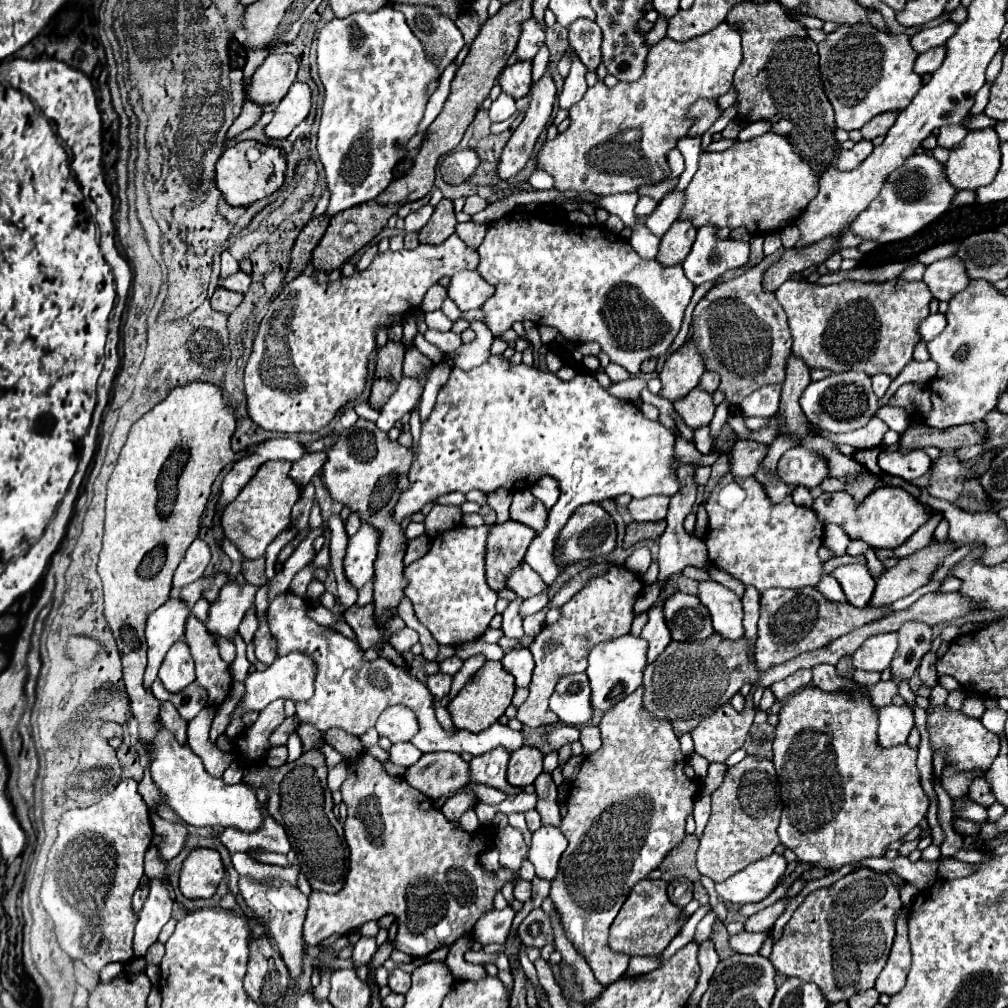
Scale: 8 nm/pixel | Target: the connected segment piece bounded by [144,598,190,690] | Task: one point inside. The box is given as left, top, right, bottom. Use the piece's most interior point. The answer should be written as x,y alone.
166,625

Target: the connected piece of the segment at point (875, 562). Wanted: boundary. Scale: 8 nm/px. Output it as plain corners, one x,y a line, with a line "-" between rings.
868,548
864,556
866,556
867,567
869,568
872,576
877,579
884,571
883,564
876,558
876,554
874,554
874,550
872,550
872,548

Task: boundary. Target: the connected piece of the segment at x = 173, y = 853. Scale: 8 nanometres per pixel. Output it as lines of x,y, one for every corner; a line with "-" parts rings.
152,814
150,816
152,820
152,830
154,834
158,834
162,838
162,844
158,848
160,852
160,860
164,862
170,862
172,858
176,858
180,854
180,850
184,848
184,842
188,838
188,828
184,822
176,820
176,822
170,822
170,820
164,820
160,818
158,814

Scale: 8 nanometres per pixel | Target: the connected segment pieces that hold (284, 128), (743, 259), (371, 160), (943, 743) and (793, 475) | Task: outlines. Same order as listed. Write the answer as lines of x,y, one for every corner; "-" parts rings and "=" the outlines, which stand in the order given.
294,82
292,88
288,90
288,94
284,96
284,100
276,106
274,110
274,118
272,122
264,128
264,134
272,140
280,140
280,138
288,138
290,132
302,122
306,120
308,112
310,112
310,104
312,104
312,96
310,96
310,88
302,82
=
706,224
704,228
698,230
696,242
694,242
690,254
686,256
686,260
682,262
682,266
684,266
686,278
694,286
700,286
704,282
714,282
716,278
720,278
724,272
728,272
732,268
744,266
748,260
750,260
750,244
740,242
740,240
732,240
732,238
722,240
718,236
718,228
712,228
712,224
=
384,6
374,14
350,14
348,18
334,18
332,22
328,22
320,30
320,36
318,36
318,76
320,76
320,82
324,86
324,106
322,106
322,118
320,118
320,128
318,128
318,154
320,154
320,162
324,166
326,186
330,190
330,202
328,202
328,208
324,214
332,218
350,206
356,206
356,204
362,204
362,202
376,198
392,182
392,168
408,156
406,144
418,132
418,126
422,122
424,108
428,102
428,86
434,80
438,80
440,70
438,70
438,64
432,58
428,58
420,40
412,34
410,26
404,20
404,14
394,10
392,6
=
946,706
940,708
928,708
928,732
932,740
932,748
944,748
948,752
946,762
952,764
956,770
974,770
982,768
988,770
994,758
1000,752
1000,740
996,734
986,730
980,720
966,718
962,712
950,712
=
794,446
780,458
778,474
788,484
814,488
822,480
830,478
830,468
828,460
824,462
824,456
820,456
818,452
812,452
804,446

